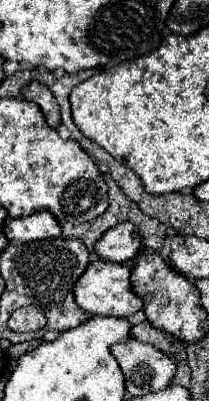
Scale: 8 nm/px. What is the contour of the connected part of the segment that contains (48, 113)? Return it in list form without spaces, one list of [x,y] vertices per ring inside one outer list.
[[[38,81],[28,83],[22,89],[22,95],[24,95],[24,99],[34,101],[36,105],[40,105],[40,109],[42,109],[42,113],[46,117],[46,123],[52,129],[58,129],[58,125],[60,125],[60,109],[56,105],[56,99],[54,99],[52,91],[44,83],[38,83]]]

